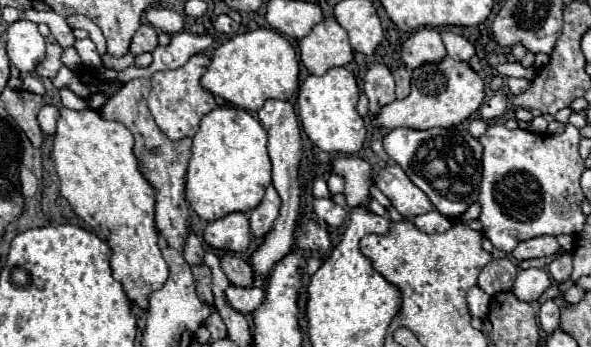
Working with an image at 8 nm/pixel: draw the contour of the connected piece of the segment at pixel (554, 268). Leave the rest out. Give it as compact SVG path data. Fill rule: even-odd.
M561 255L549 265L549 273L557 283L563 283L571 275L571 255Z

